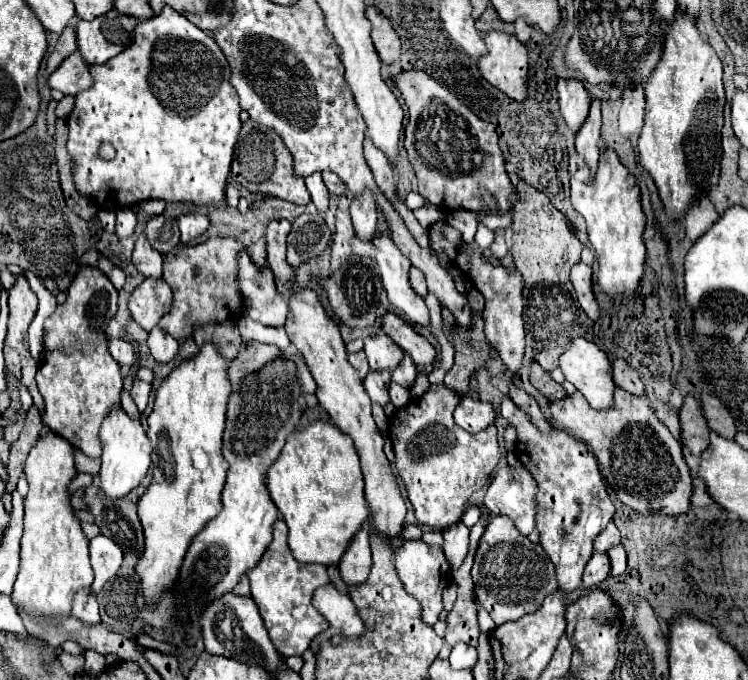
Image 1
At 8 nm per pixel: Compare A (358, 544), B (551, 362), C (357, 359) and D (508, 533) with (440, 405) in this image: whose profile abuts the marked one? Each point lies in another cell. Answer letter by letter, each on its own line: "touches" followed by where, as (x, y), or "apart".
A: apart
B: apart
C: apart
D: apart

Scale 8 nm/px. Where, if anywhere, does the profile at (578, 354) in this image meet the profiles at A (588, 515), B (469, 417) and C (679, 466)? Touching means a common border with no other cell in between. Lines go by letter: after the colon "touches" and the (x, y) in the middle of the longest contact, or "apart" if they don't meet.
A: apart
B: apart
C: touches (596, 408)

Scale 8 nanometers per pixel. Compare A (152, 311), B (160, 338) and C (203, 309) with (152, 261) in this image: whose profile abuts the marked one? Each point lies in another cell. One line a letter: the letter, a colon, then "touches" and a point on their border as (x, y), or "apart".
A: touches (153, 277)
B: apart
C: touches (162, 266)

